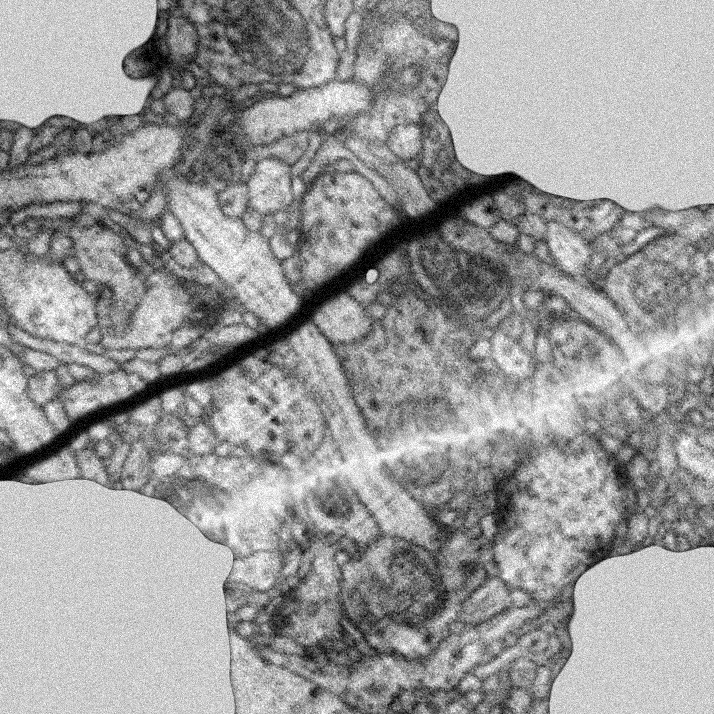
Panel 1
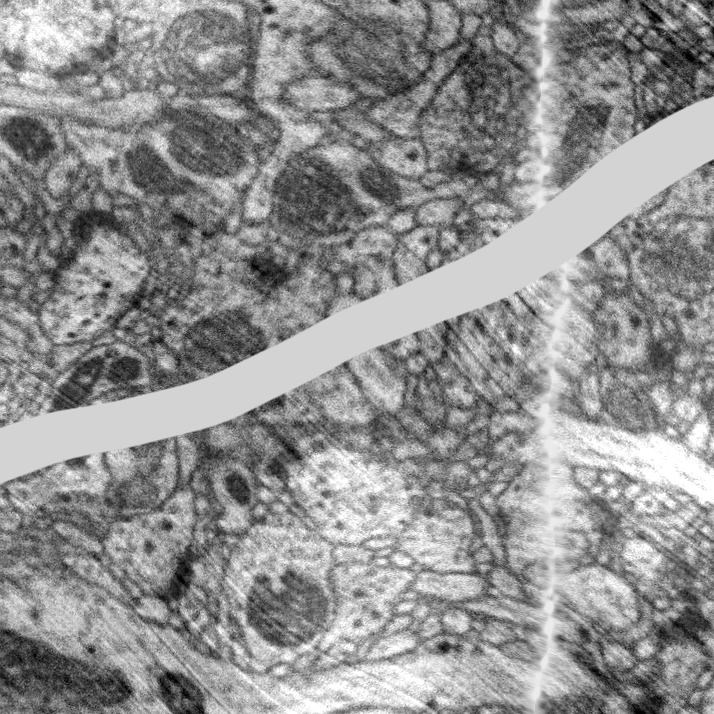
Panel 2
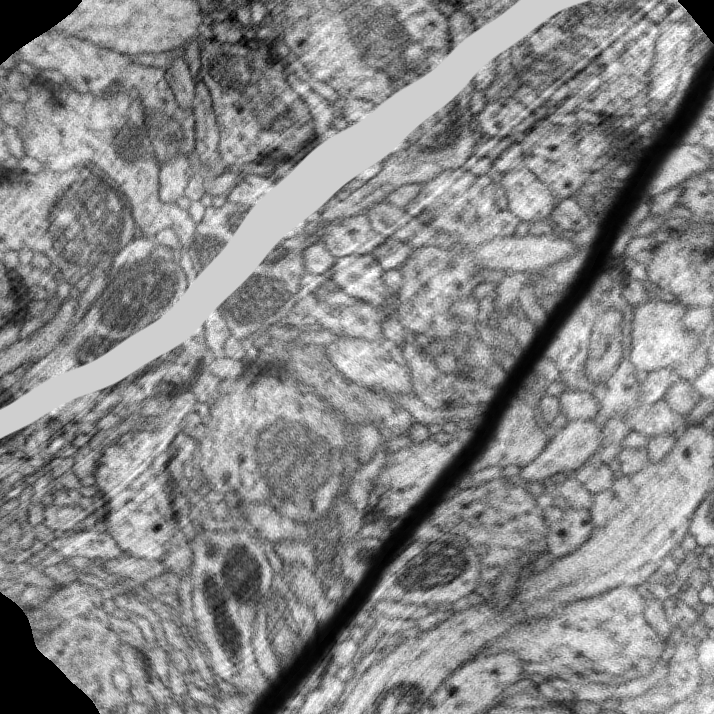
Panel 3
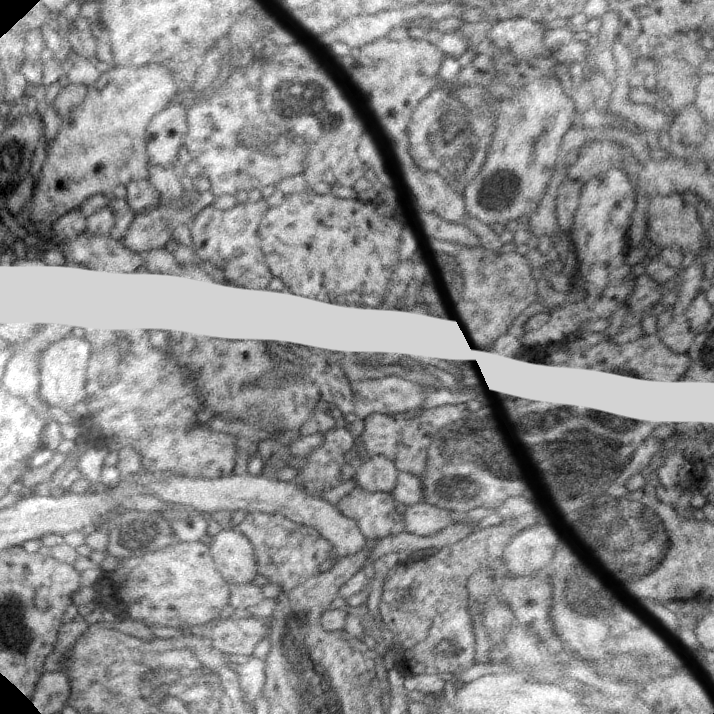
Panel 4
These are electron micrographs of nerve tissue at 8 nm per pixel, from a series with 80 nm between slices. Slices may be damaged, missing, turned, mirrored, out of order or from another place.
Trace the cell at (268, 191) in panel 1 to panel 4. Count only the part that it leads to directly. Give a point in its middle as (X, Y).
(234, 562)

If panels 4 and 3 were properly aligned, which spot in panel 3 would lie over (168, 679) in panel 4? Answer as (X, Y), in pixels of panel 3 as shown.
(563, 63)

